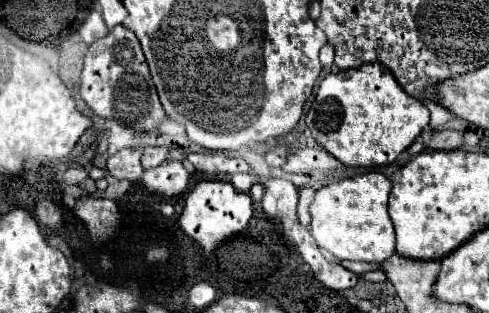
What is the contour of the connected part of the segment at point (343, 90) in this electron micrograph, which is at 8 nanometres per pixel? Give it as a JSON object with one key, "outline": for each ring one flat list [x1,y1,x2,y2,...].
{"outline":[[367,64,357,70,325,76,305,116,305,124,315,142,345,166,375,168,391,164,415,142,429,124,429,108,419,98,403,92,387,68]]}

